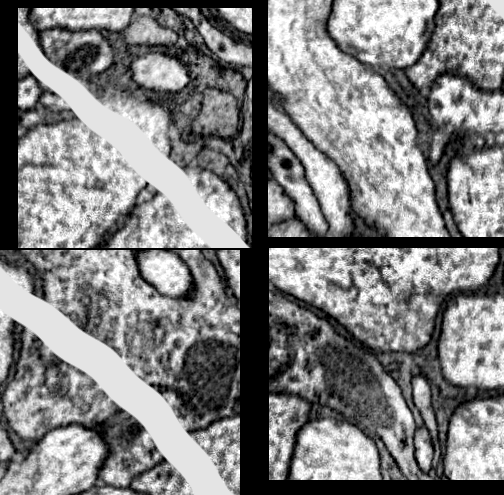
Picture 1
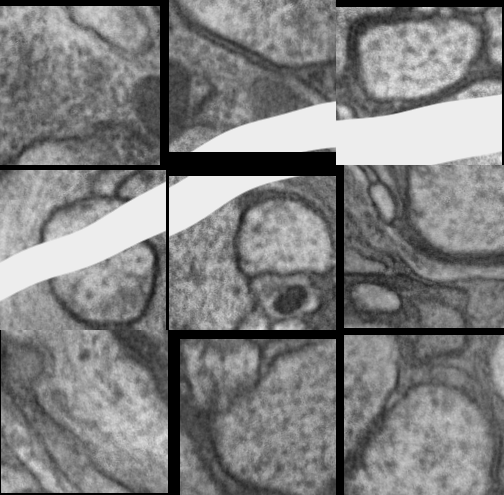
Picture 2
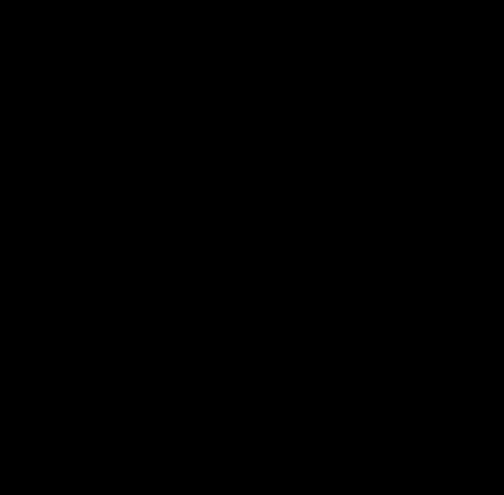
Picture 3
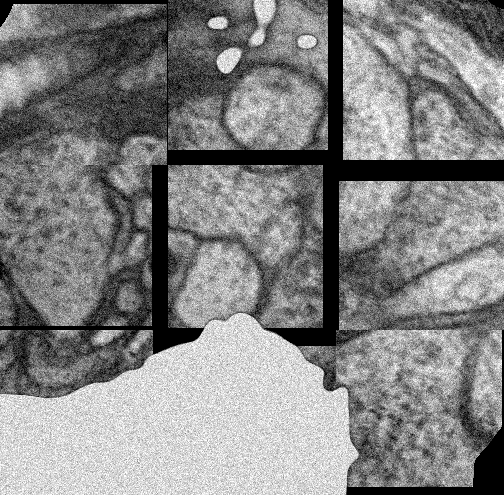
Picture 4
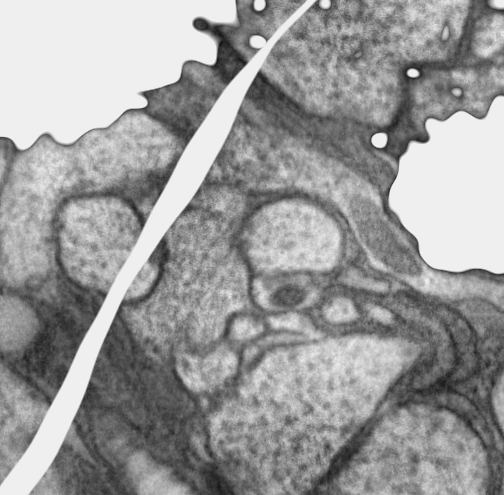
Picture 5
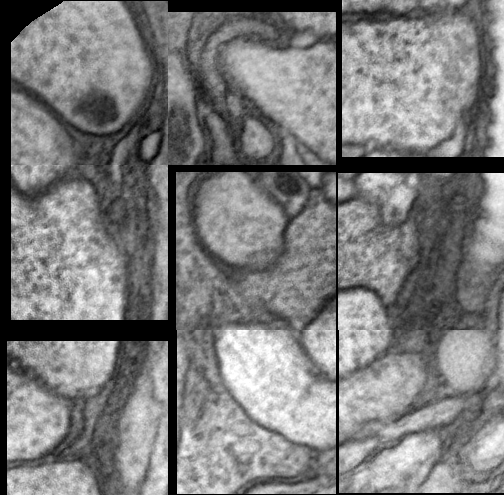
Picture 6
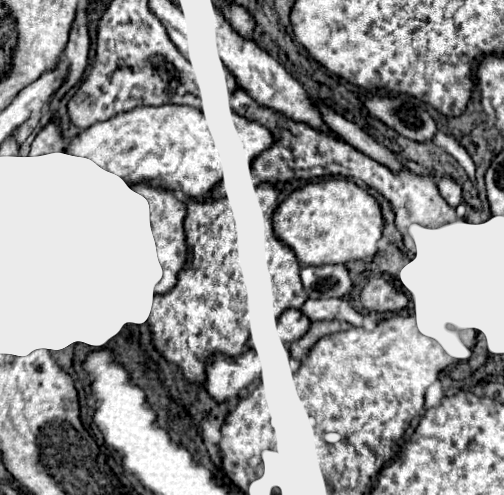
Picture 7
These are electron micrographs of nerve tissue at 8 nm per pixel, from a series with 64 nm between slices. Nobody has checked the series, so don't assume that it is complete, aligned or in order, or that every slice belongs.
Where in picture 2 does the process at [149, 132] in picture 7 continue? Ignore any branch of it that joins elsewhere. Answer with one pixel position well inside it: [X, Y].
[120, 423]

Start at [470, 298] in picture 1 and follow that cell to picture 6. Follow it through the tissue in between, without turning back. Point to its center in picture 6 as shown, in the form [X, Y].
[30, 150]

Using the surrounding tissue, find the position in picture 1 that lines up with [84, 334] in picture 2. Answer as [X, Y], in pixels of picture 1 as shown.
[353, 80]

